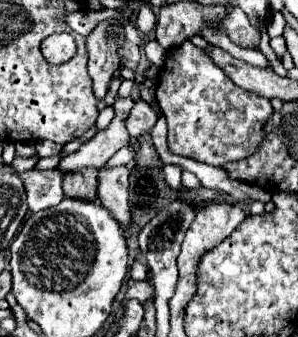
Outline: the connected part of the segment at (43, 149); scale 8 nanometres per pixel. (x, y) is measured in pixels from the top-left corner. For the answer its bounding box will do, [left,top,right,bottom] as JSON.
[36,140,64,158]

